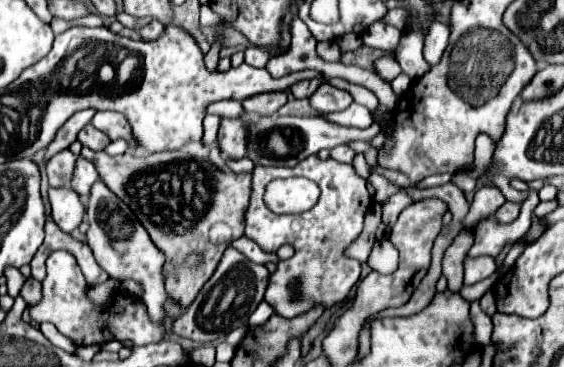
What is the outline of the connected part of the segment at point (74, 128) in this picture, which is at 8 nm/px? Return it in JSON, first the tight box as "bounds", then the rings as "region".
{"bounds":[45,110,95,162],"region":[[[81,110],[81,112],[75,112],[75,114],[57,130],[53,142],[45,148],[45,162],[47,162],[51,156],[55,156],[57,152],[69,148],[71,142],[77,140],[79,130],[93,118],[93,114],[95,114],[95,110]]]}

